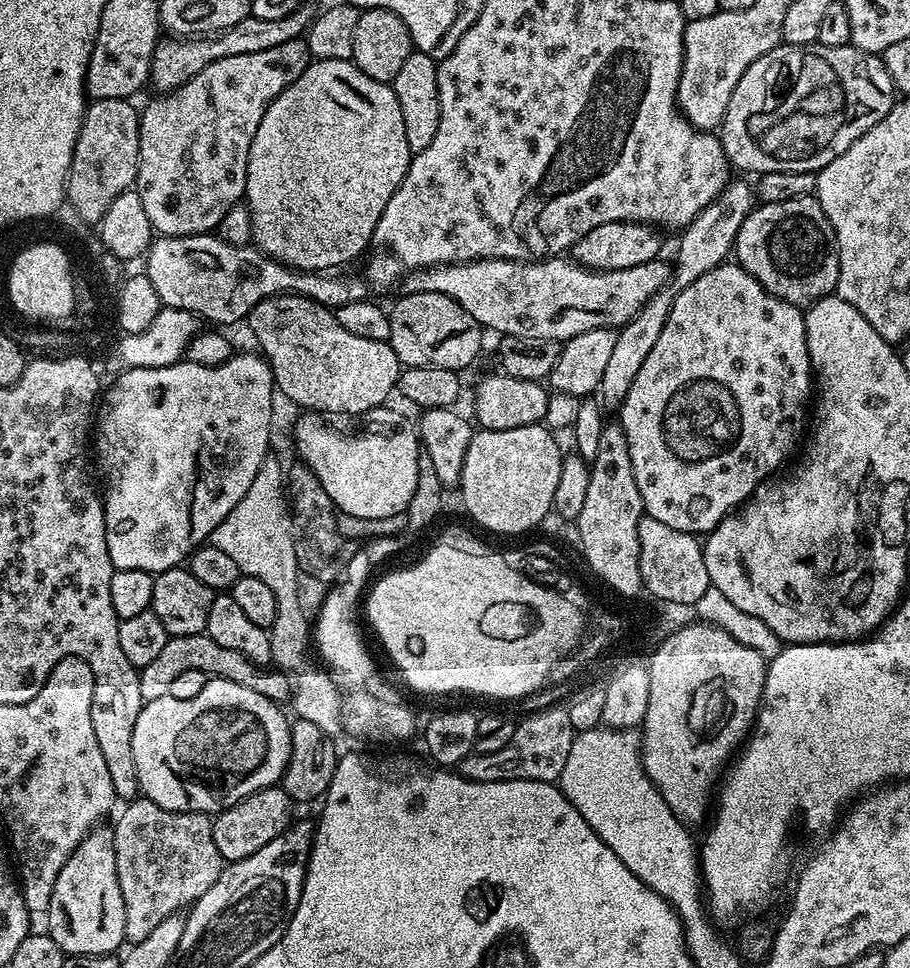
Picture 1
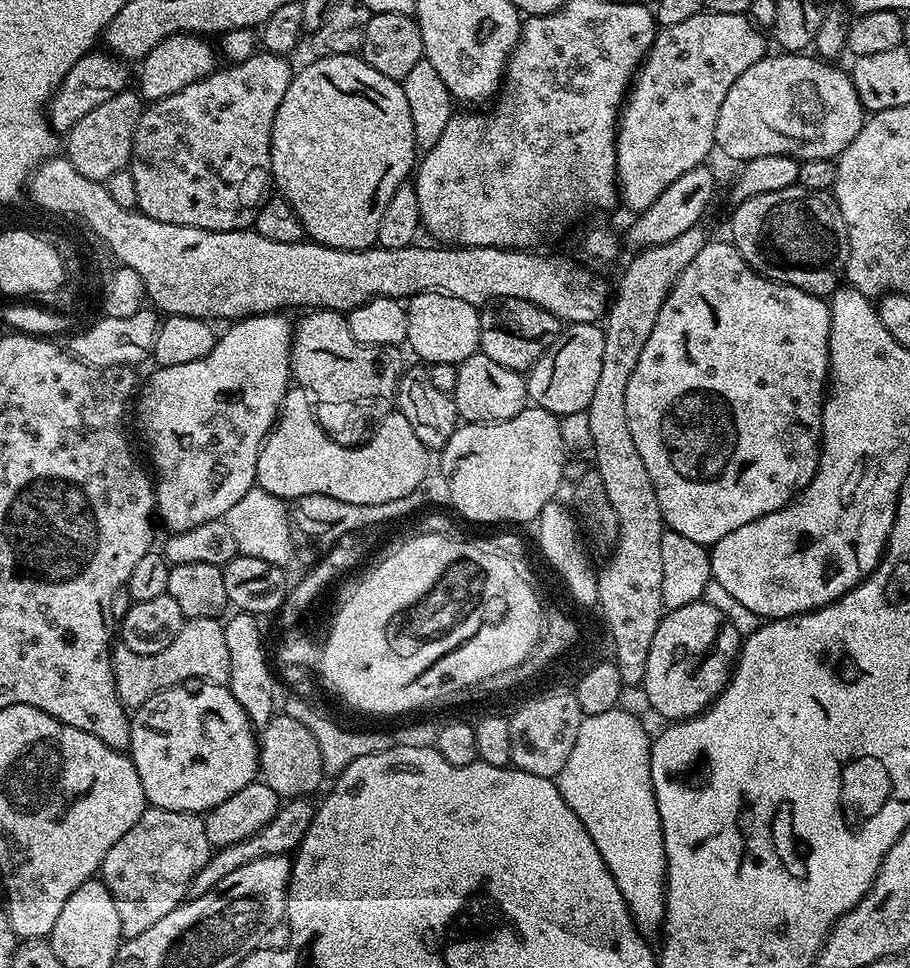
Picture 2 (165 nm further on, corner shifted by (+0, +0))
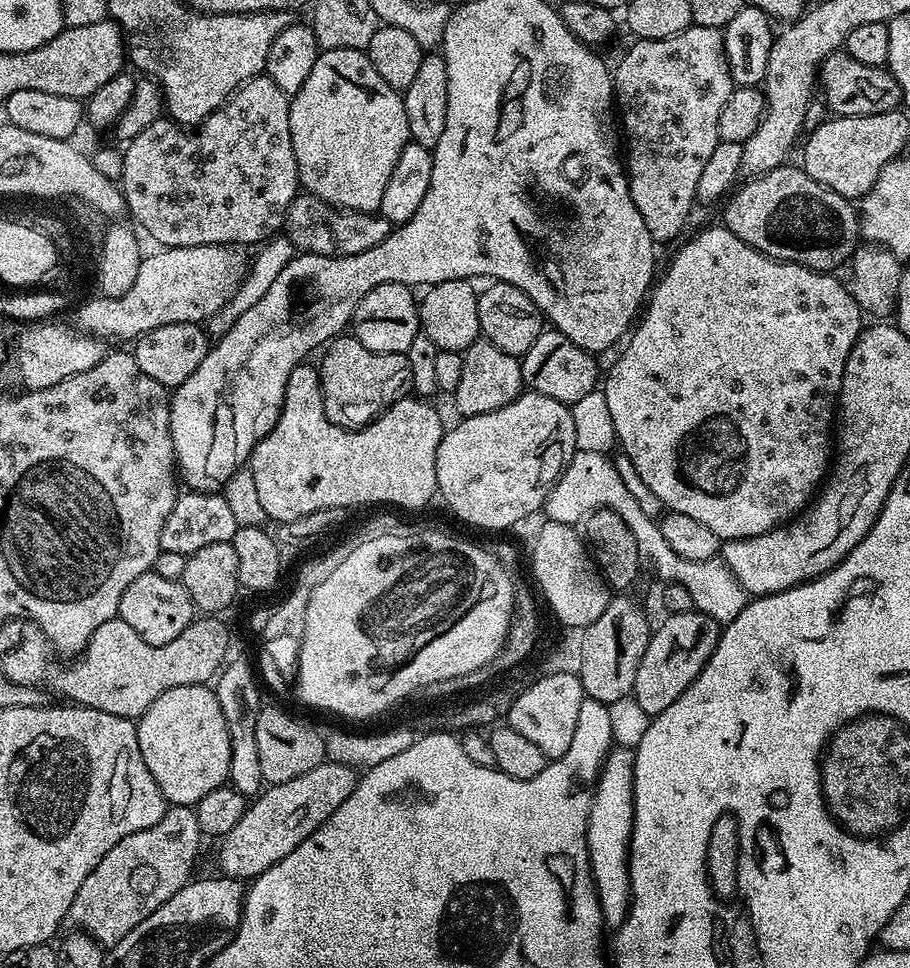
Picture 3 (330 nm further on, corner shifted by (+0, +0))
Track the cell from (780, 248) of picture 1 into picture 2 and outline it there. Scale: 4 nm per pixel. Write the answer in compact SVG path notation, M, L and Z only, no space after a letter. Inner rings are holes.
M793 186L760 193L735 206L730 242L753 270L825 298L840 287L848 261L848 231L835 196Z

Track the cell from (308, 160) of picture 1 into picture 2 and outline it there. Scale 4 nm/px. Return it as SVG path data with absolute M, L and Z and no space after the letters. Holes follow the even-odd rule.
M359 55L331 56L315 60L313 64L305 64L293 75L290 86L274 114L274 126L272 127L272 179L279 195L287 200L288 205L294 210L294 214L300 219L304 227L304 235L309 241L317 244L325 244L327 248L338 250L362 250L371 248L378 238L378 226L382 226L382 213L386 211L386 205L390 198L394 198L394 190L398 190L400 184L405 183L413 175L418 163L418 149L414 138L414 122L410 118L410 102L406 102L401 81L386 78L386 74L378 74L374 66L370 66Z

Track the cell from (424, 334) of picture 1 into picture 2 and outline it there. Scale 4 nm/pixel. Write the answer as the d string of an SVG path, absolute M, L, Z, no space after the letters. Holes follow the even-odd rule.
M423 292L411 297L406 304L406 341L421 356L425 365L459 365L480 352L480 313L477 305L462 302L446 292Z

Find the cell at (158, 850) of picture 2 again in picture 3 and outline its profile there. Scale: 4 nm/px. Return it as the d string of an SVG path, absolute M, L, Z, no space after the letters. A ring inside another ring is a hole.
M192 806L165 807L162 818L138 834L126 834L94 870L86 882L78 886L74 902L70 902L67 923L73 929L83 930L102 946L122 942L138 922L146 922L162 902L170 902L178 890L193 879L196 859L200 856L202 833L198 826L196 809Z

